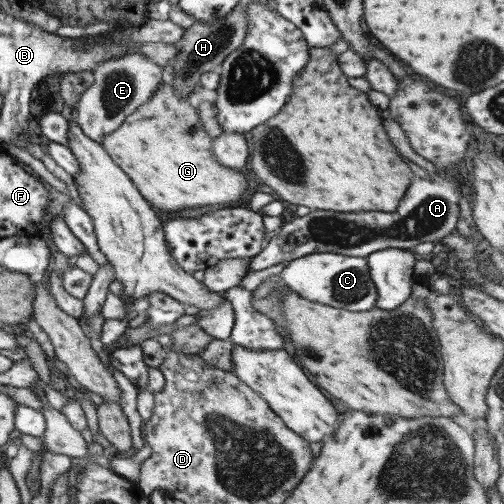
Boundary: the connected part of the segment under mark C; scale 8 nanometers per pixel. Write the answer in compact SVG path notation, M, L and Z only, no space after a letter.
M324 251L289 260L279 273L279 278L290 290L312 302L352 312L364 312L373 309L378 298L370 271L367 258Z

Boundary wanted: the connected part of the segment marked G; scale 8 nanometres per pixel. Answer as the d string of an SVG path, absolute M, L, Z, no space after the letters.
M166 77L148 104L139 106L116 132L105 136L103 148L136 185L142 196L156 208L178 212L196 206L235 206L247 189L244 170L216 164L212 156L212 137L200 124L196 108L175 92Z

